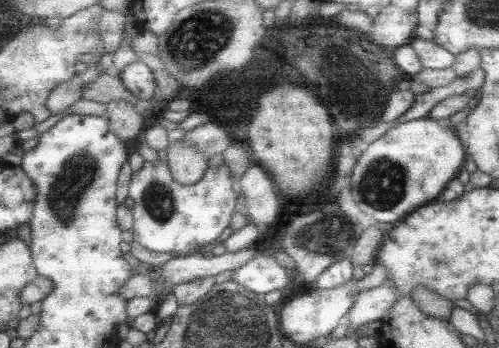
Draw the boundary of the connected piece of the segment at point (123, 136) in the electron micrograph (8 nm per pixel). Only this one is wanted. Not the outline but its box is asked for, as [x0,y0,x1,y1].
[104,101,142,142]

